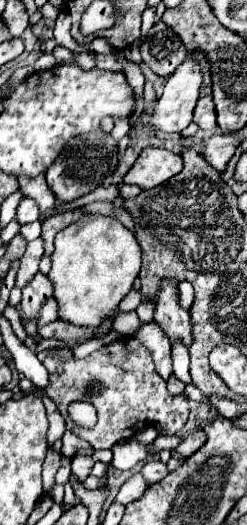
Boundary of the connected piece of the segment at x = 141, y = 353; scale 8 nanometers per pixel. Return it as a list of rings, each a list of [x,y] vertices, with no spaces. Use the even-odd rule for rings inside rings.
[[[119,338],[81,360],[61,360],[55,352],[51,352],[47,354],[43,366],[49,370],[49,378],[53,380],[51,388],[47,388],[47,396],[57,404],[61,416],[67,422],[67,428],[89,444],[93,444],[95,450],[107,450],[119,440],[135,436],[139,430],[143,430],[143,426],[149,424],[161,424],[165,436],[173,436],[187,422],[187,400],[183,396],[173,398],[167,392],[165,380],[161,380],[161,376],[157,376],[155,372],[151,352],[135,338]],[[75,400],[83,400],[95,406],[97,424],[93,429],[78,429],[73,426],[71,418],[67,416],[67,406]]]

